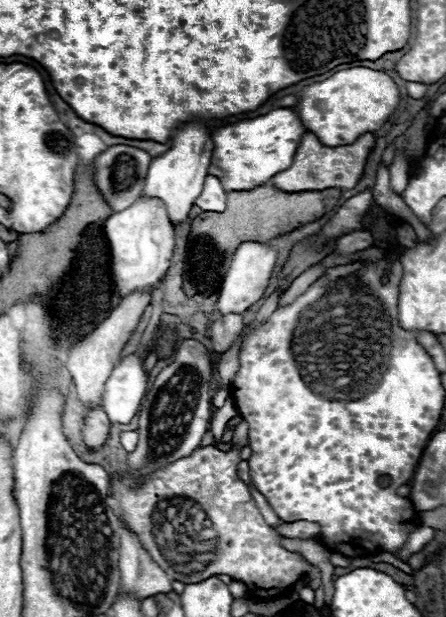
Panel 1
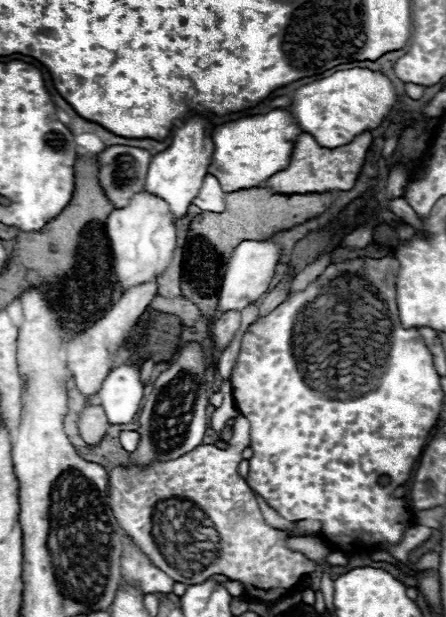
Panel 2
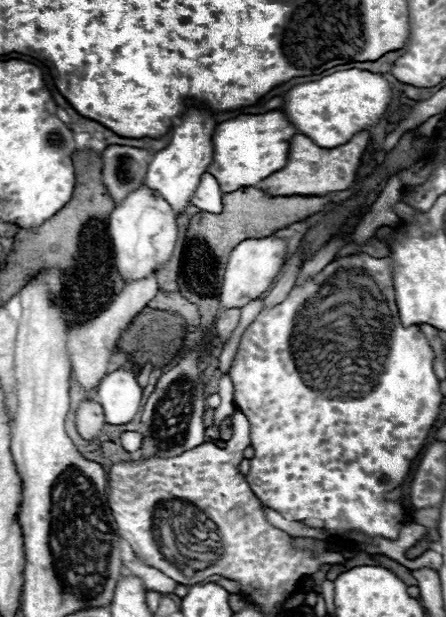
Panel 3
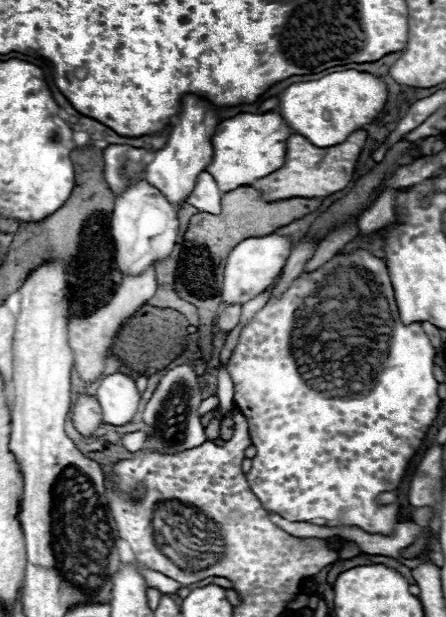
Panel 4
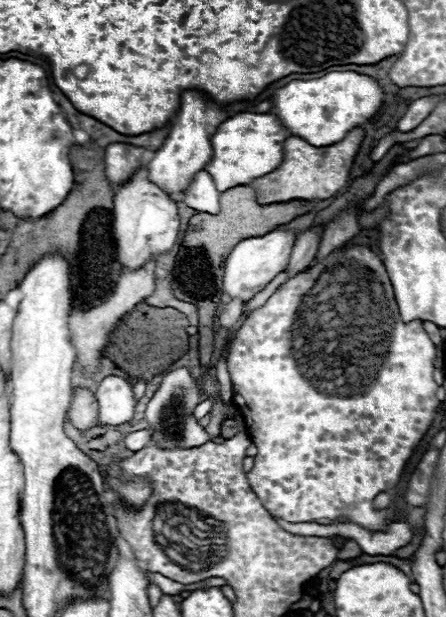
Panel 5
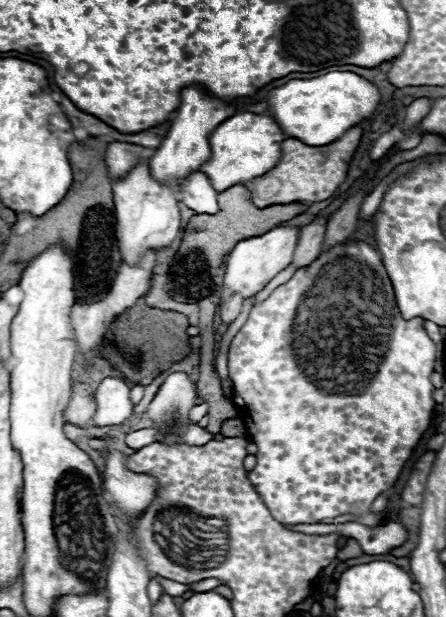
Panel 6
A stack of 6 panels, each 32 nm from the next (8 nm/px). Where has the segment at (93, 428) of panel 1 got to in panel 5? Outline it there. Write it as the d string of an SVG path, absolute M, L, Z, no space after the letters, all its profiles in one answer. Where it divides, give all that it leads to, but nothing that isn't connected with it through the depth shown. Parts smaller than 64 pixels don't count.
M76 388L70 408L66 412L66 418L78 428L78 430L88 430L96 426L96 398L88 388Z

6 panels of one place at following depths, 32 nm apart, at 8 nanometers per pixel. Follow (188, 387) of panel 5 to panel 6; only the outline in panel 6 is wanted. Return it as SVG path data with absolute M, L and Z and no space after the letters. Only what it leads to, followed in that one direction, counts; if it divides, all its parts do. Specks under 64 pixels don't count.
M174 372L174 374L170 374L170 376L164 380L164 384L162 384L160 390L156 392L156 396L154 396L154 400L150 402L148 412L146 412L148 418L154 420L154 428L166 432L168 440L162 442L162 444L168 444L168 446L170 446L170 444L204 446L204 444L208 444L210 440L214 440L214 436L212 436L206 428L200 428L200 426L196 426L196 424L192 424L188 430L184 428L184 422L186 422L186 418L188 418L188 412L190 412L190 408L194 406L196 400L198 400L198 396L196 396L196 384L192 384L184 372Z

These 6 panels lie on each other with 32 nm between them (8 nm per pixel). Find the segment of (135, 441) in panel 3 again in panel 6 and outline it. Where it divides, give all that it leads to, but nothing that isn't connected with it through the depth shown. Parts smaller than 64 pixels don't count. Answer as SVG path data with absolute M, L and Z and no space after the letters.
M144 428L144 430L136 430L136 432L128 432L126 434L126 444L134 450L140 450L140 446L148 446L152 442L160 440L160 436L165 436L165 432L156 428Z

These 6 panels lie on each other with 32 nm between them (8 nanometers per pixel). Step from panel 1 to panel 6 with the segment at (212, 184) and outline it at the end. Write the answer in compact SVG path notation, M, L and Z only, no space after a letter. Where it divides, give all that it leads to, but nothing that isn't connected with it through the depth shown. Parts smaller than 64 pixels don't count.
M202 172L190 174L178 190L180 202L184 202L190 210L194 210L198 214L216 214L218 212L216 194L218 192L212 188L206 174L202 174Z

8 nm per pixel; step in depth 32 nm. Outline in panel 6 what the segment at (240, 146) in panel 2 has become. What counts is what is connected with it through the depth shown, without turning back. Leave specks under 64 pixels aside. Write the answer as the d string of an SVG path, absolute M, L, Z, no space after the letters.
M252 112L234 114L222 124L218 124L216 130L210 134L208 142L212 154L200 166L200 172L208 176L208 180L218 192L236 184L244 184L248 182L248 178L256 178L256 174L264 174L264 170L276 166L276 158L280 158L280 142L284 140L286 134L270 116L252 114Z

